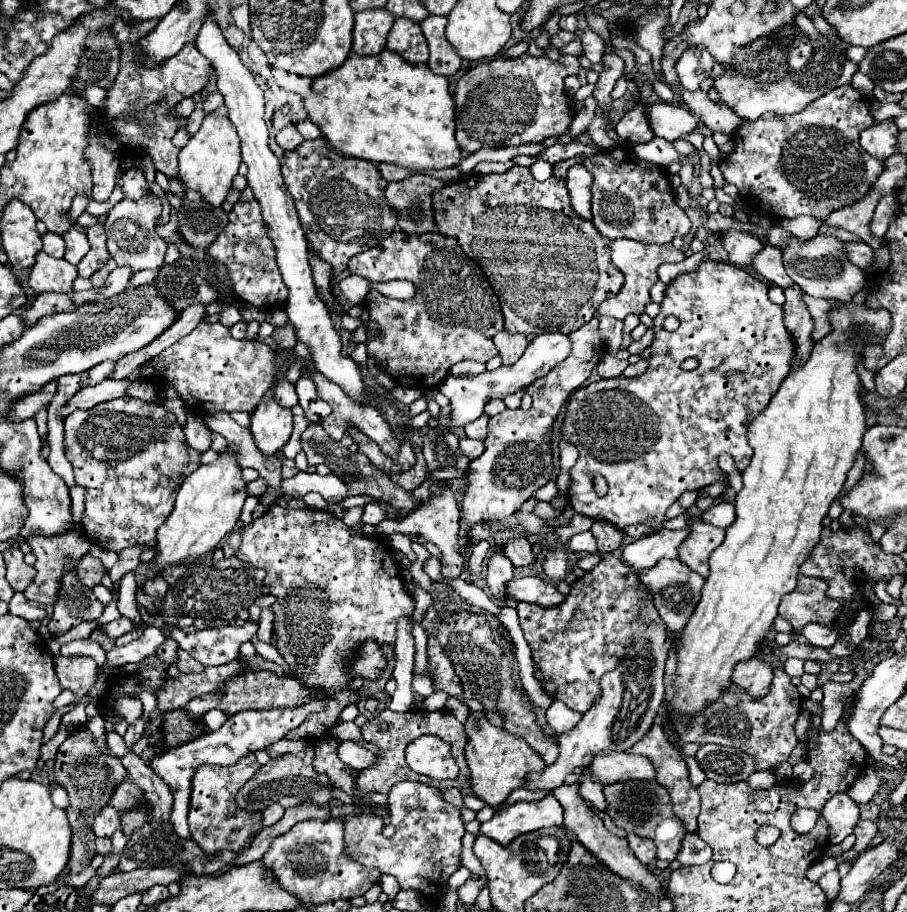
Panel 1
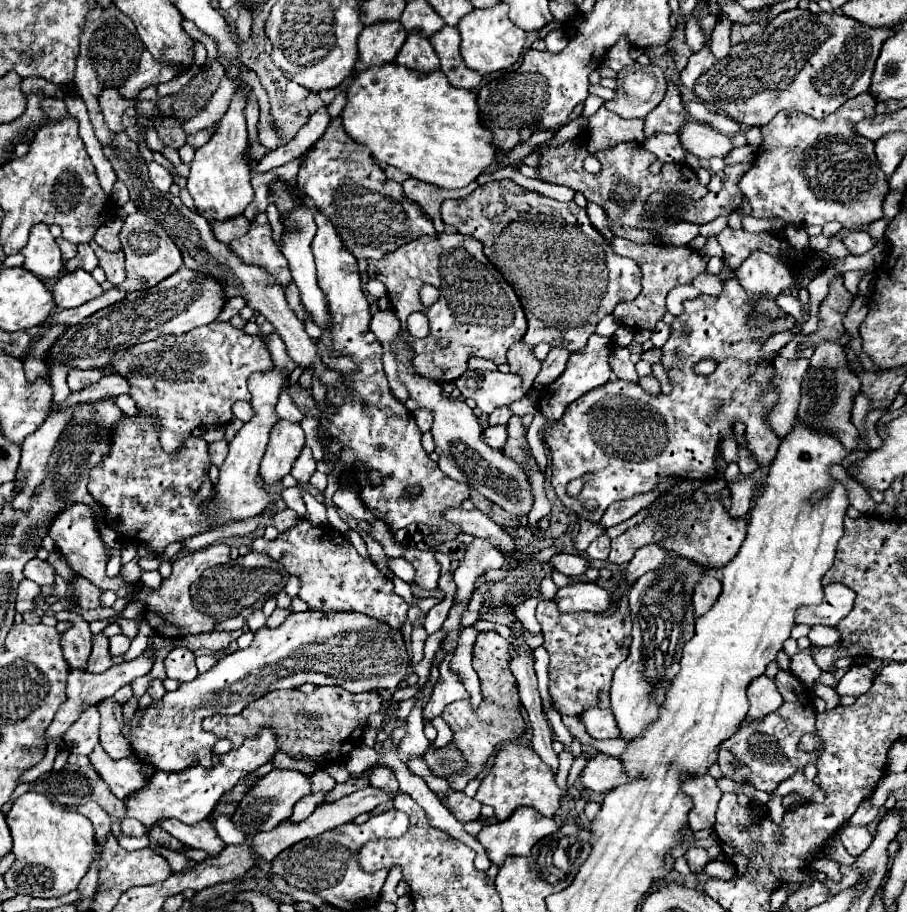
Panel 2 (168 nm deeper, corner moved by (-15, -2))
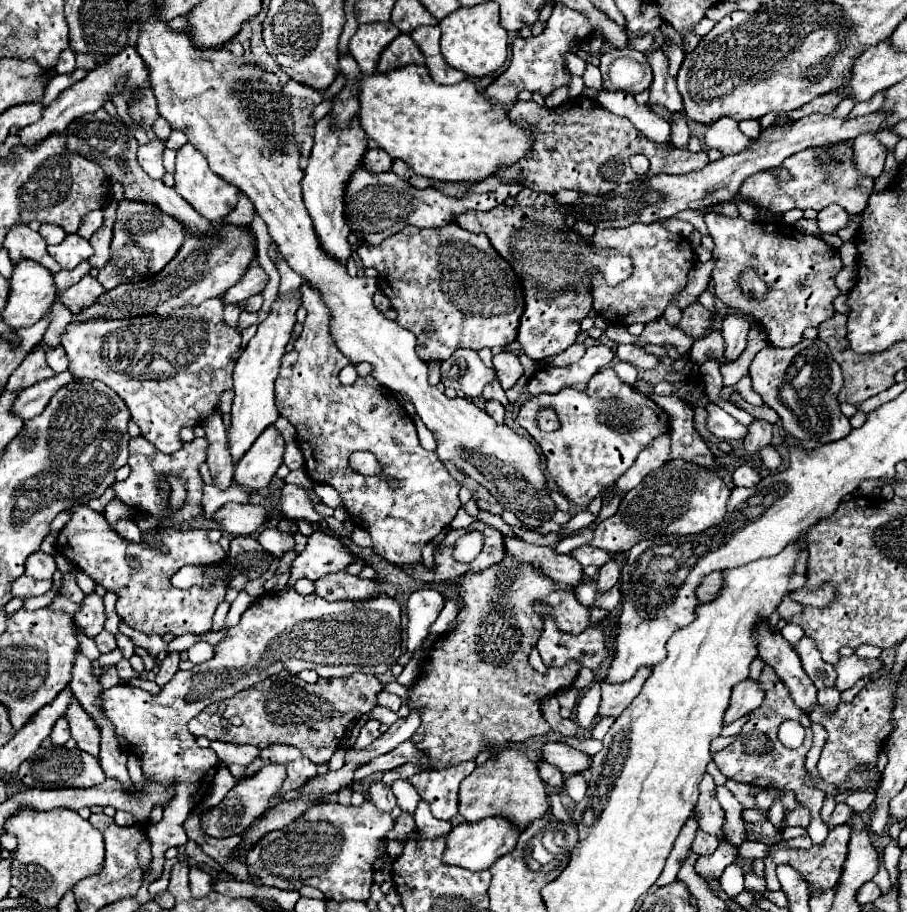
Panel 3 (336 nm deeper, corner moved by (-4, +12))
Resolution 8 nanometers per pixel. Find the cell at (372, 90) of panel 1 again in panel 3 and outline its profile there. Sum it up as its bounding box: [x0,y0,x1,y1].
[359,65,533,183]

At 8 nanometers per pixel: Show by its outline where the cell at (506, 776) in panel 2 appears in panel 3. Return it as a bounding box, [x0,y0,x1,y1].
[459,749,549,831]

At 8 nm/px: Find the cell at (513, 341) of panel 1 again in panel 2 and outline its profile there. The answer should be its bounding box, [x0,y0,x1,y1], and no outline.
[508,341,542,391]

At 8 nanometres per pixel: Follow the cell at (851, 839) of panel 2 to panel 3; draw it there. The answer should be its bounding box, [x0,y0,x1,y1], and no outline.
[769,825,849,893]

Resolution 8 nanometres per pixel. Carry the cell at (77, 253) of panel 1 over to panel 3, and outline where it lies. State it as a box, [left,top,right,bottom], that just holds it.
[47,235,93,271]

